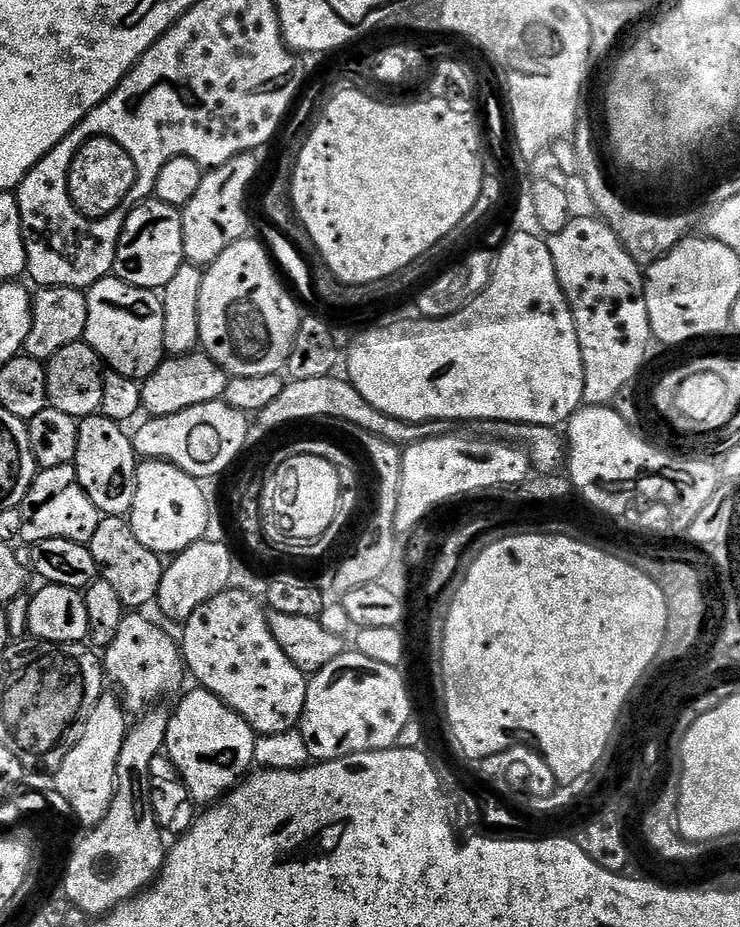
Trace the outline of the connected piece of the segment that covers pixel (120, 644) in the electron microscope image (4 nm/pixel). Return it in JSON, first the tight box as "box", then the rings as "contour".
{"box":[102,615,186,714],"contour":[[[125,615],[124,621],[118,626],[118,634],[114,634],[114,642],[110,642],[110,646],[102,652],[102,667],[107,683],[117,688],[118,699],[128,714],[147,713],[159,700],[174,695],[176,691],[179,693],[185,687],[184,676],[186,680],[179,643],[140,616],[143,615]]]}

